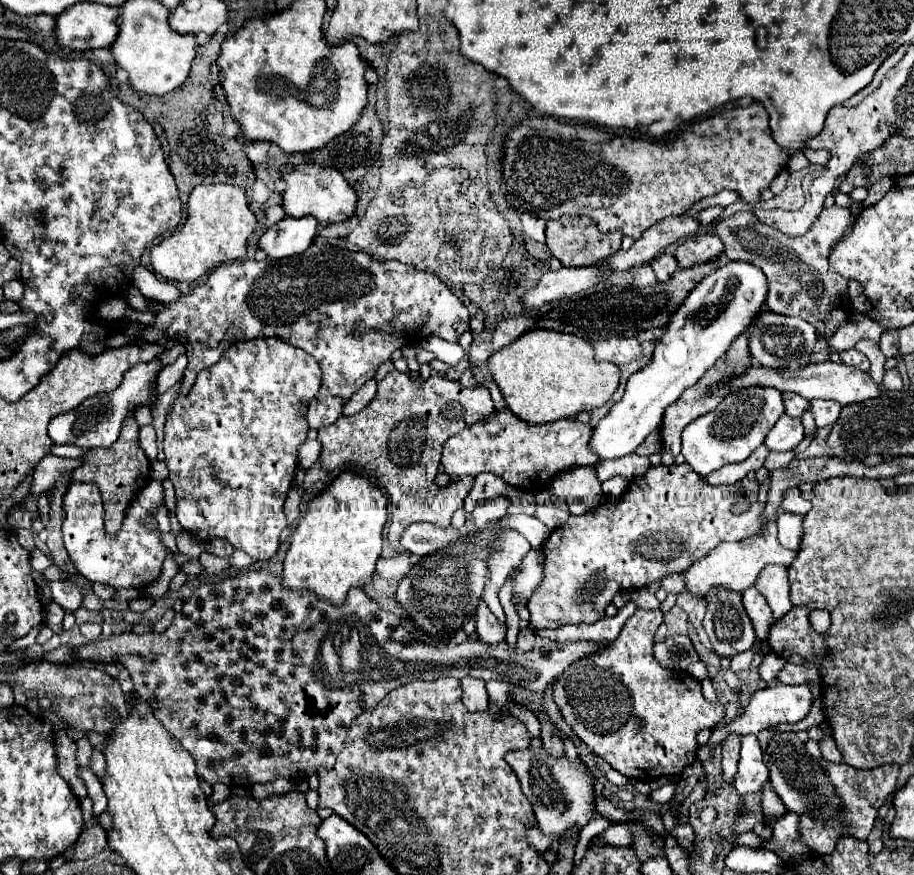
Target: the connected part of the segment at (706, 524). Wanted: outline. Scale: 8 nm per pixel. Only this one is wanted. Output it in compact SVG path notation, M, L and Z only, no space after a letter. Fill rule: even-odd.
M682 463L682 465L658 465L658 467L650 467L648 473L644 473L642 477L636 477L636 479L630 479L630 485L628 489L624 491L624 495L618 498L604 498L603 501L590 509L588 513L584 515L570 515L568 521L560 527L556 527L552 531L552 535L548 537L548 541L542 545L542 553L544 553L544 579L542 583L536 587L536 591L532 593L532 599L528 601L528 611L530 611L530 625L534 627L552 627L552 629L558 629L562 625L570 625L570 623L596 623L598 619L604 617L604 611L606 607L612 603L612 597L618 593L618 591L628 591L628 589L642 589L654 581L660 581L664 575L670 575L670 573L684 573L692 563L700 561L702 557L706 557L718 543L722 541L742 541L758 531L764 529L766 525L766 517L764 517L764 503L758 501L758 481L756 479L742 479L740 485L724 485L724 487L712 487L708 483L704 483L704 479L700 475L696 475L692 471L692 467L688 467L688 463ZM740 489L746 489L748 495L750 495L750 509L742 515L732 515L730 513L730 507L732 503L738 499L738 493Z

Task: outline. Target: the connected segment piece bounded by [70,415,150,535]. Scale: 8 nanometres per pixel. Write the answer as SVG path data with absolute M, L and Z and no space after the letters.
M130 415L124 421L122 433L120 433L120 443L114 443L108 449L88 451L84 465L80 465L70 477L70 481L72 479L76 479L80 483L90 481L90 483L98 485L98 489L102 493L102 499L104 499L104 509L106 509L104 525L106 525L106 531L110 535L116 535L116 531L120 529L120 523L124 519L124 511L126 511L132 495L136 495L138 489L142 489L142 487L146 487L150 483L150 461L146 459L146 455L138 447L138 429L140 429L138 423Z

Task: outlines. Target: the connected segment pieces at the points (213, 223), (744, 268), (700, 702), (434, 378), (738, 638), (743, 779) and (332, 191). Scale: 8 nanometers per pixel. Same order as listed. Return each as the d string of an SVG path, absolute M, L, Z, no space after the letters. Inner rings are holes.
M198 185L189 196L184 227L158 247L152 247L152 267L168 281L194 283L214 267L226 261L242 259L246 255L248 237L256 225L256 217L248 209L246 189L236 185Z
M730 261L722 267L718 267L712 275L708 275L706 279L702 279L694 291L688 295L688 299L684 301L684 305L670 317L668 329L662 335L662 339L656 343L656 351L652 355L652 361L640 369L638 373L634 373L628 379L626 385L626 393L624 397L608 411L608 415L604 419L600 419L598 427L594 429L590 447L594 449L594 453L600 459L616 459L616 457L624 457L634 453L634 449L652 433L660 427L662 415L666 411L666 407L670 403L674 403L678 399L678 395L682 395L684 389L692 387L702 375L704 371L708 371L716 359L720 359L724 355L724 351L730 347L730 343L748 329L748 325L752 323L752 319L756 319L756 315L760 313L762 305L764 305L764 295L766 295L766 277L758 267L752 267L750 263L740 263L740 261Z
M638 609L622 627L618 639L606 651L580 659L554 683L554 701L574 733L618 773L638 781L654 781L660 775L680 775L696 759L696 733L716 727L726 713L722 703L710 703L702 697L700 681L682 671L664 671L654 655L654 633L662 623L662 611Z
M390 371L380 383L378 383L378 393L376 397L356 415L340 417L336 423L328 427L318 429L318 439L322 441L322 455L320 463L324 469L334 471L334 469L356 469L384 489L388 495L388 513L390 513L390 525L388 525L388 541L390 545L396 545L404 533L404 529L412 523L428 521L440 527L448 527L450 519L456 509L462 507L468 491L472 489L474 477L460 477L458 483L452 483L448 487L438 487L434 483L434 477L438 473L440 465L440 455L442 455L442 445L446 439L462 431L464 427L474 425L476 421L484 419L494 411L492 397L486 387L464 387L458 381L450 381L442 375L430 375L426 381L422 377L410 379L404 373Z
M724 589L712 591L706 603L708 613L704 617L704 629L710 637L712 649L728 659L748 651L754 645L756 635L752 623L748 623L748 615L744 615L740 593Z
M744 735L740 739L740 763L734 789L738 793L756 793L768 781L768 767L764 765L764 753L756 735Z
M286 165L282 167L282 179L286 181L286 191L284 191L284 209L286 215L290 217L304 217L312 215L320 223L340 223L346 221L354 215L356 211L356 191L354 187L344 179L344 175L332 167L322 167L322 165Z

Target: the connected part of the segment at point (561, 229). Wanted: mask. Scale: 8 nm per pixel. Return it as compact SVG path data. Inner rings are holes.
M560 217L546 224L546 245L564 267L584 267L606 261L620 249L622 237L622 231L602 233L590 217Z

